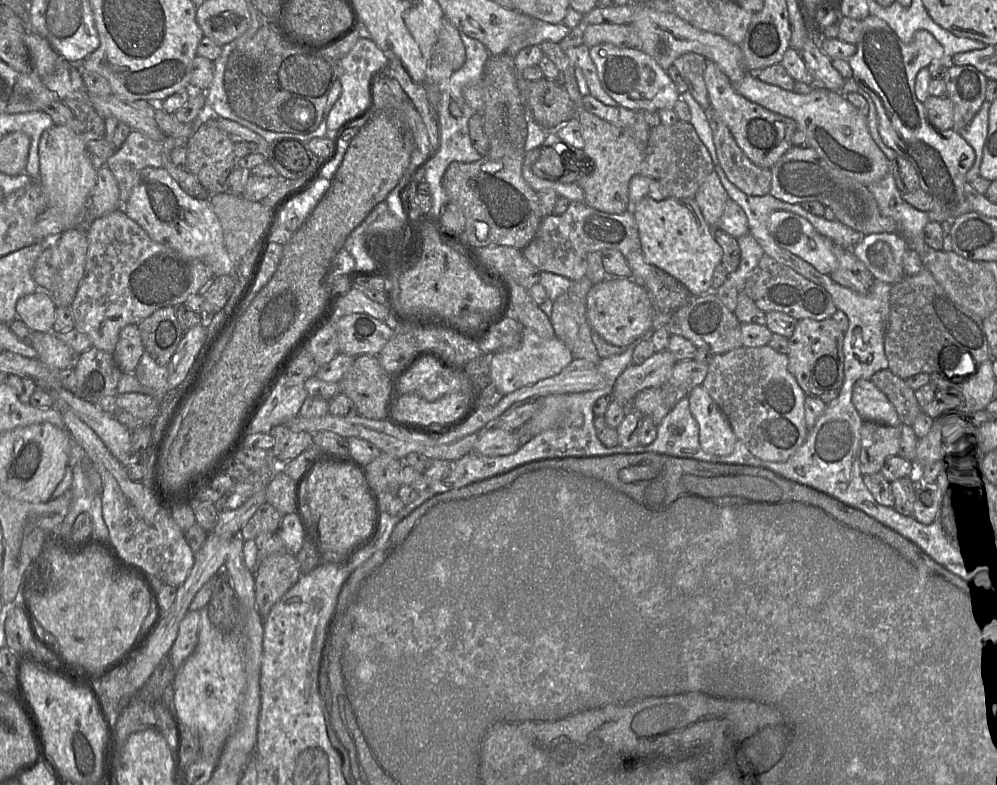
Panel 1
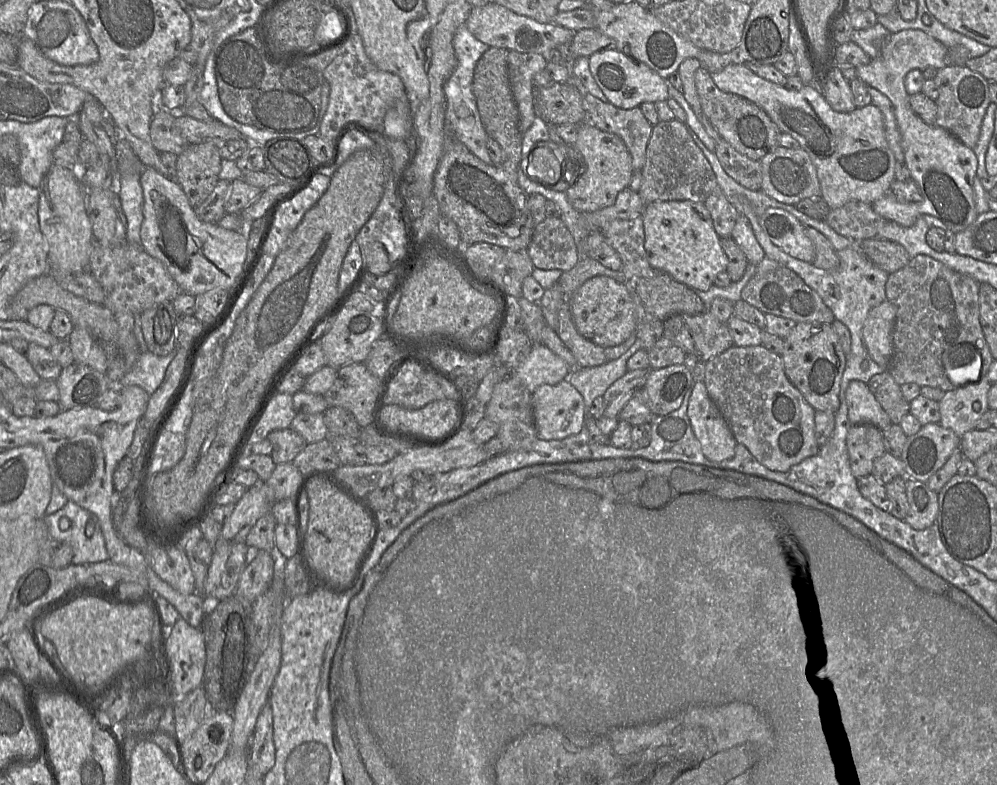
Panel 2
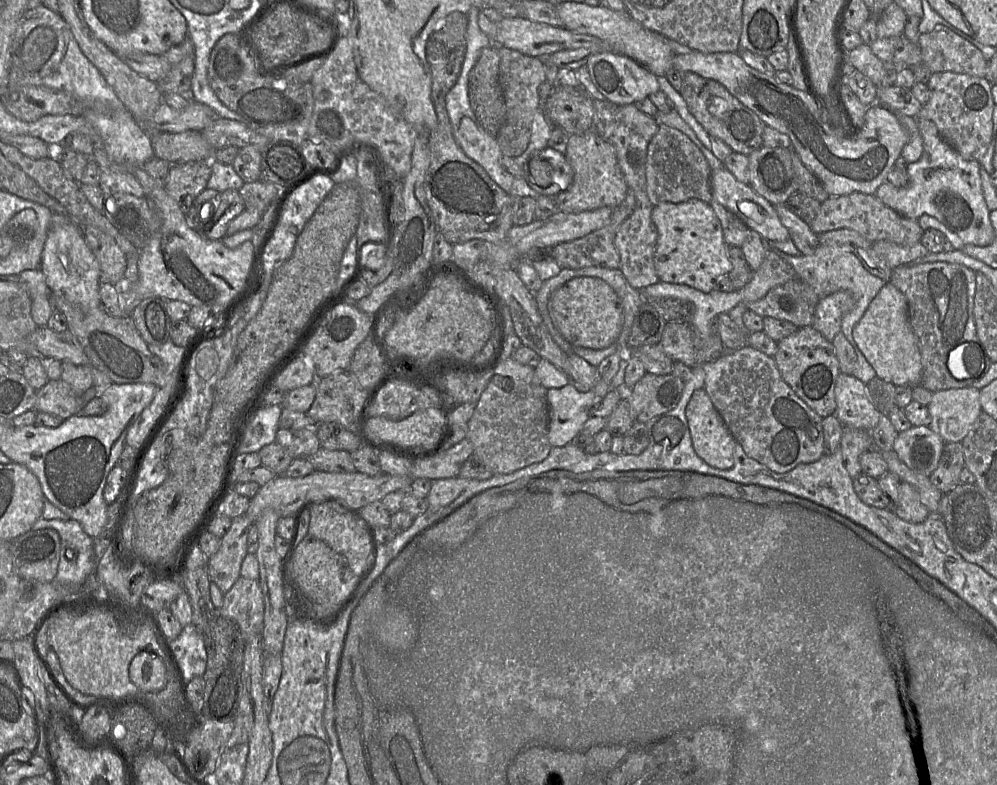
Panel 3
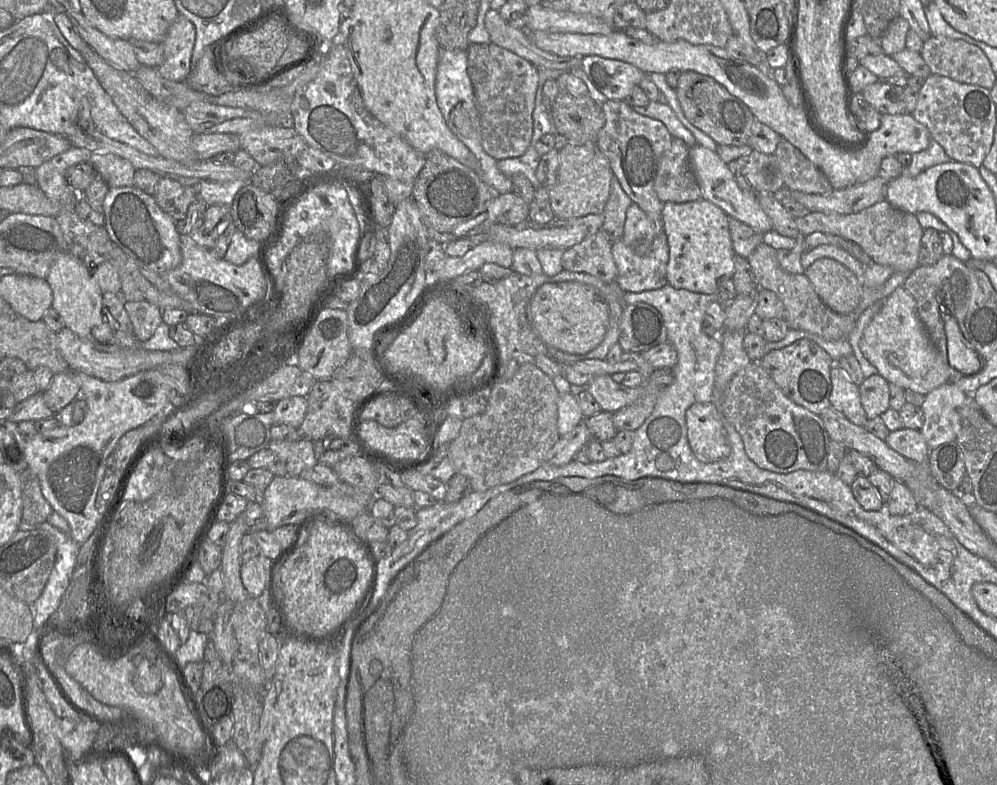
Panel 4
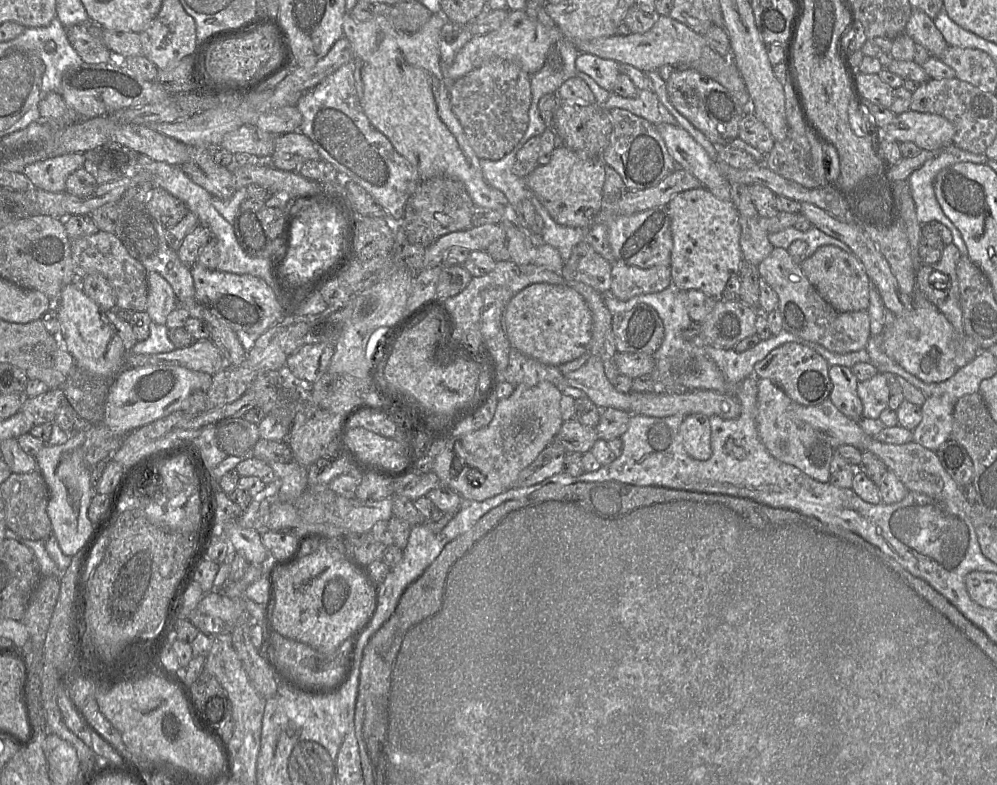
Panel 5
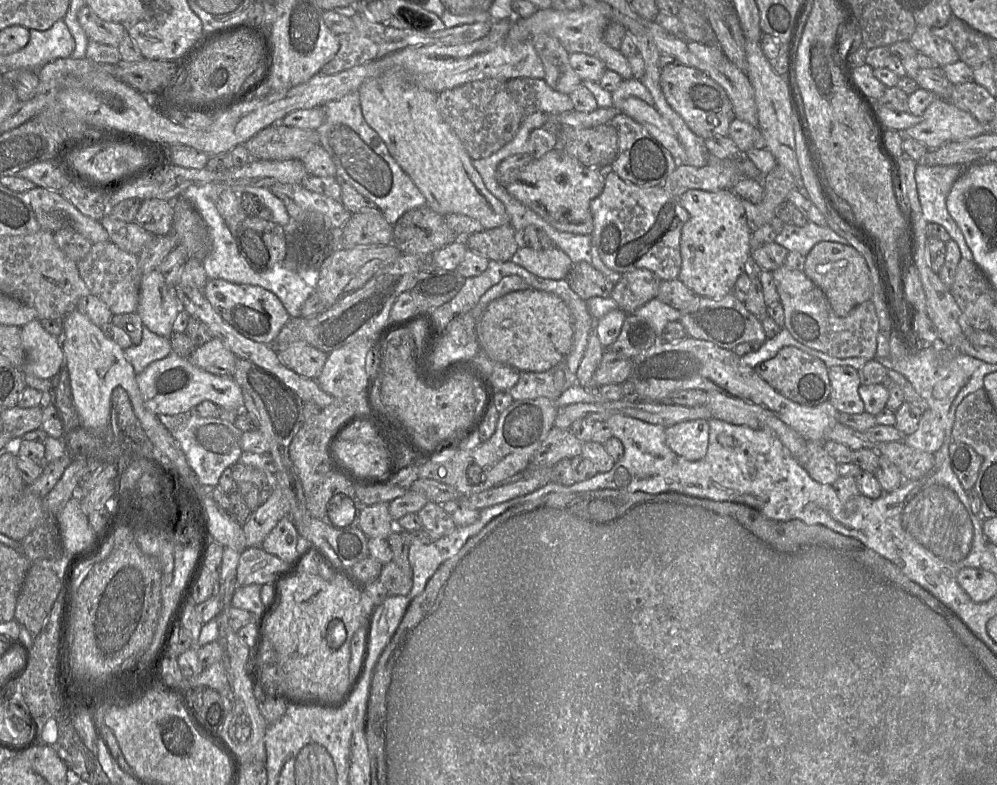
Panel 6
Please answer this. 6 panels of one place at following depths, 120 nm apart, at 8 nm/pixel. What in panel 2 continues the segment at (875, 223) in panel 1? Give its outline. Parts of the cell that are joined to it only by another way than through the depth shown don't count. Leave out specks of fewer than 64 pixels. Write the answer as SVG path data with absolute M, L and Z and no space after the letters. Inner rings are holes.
M777 146L760 160L760 164L762 167L761 190L778 202L795 205L805 198L821 197L816 168L802 148Z

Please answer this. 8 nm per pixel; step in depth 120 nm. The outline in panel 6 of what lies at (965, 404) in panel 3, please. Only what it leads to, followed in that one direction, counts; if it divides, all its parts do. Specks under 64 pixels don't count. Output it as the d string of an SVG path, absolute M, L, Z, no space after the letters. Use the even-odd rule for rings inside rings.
M926 408L917 430L904 436L903 441L910 447L934 454L944 442L945 431L938 415Z

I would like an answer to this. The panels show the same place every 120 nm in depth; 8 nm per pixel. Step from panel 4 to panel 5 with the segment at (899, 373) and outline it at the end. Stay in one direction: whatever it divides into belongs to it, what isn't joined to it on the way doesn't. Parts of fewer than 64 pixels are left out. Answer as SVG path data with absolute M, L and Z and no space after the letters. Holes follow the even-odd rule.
M916 288L912 297L912 313L896 316L881 334L882 351L923 382L943 382L970 363L981 350L972 337L954 328L944 314Z

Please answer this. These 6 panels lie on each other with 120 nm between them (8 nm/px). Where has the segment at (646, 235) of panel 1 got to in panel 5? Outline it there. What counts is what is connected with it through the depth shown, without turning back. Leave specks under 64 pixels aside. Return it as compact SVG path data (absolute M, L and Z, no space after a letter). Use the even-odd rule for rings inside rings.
M704 187L676 194L667 207L673 239L672 285L678 290L698 290L713 298L721 298L727 281L738 274L743 260L738 210L731 201L720 200Z

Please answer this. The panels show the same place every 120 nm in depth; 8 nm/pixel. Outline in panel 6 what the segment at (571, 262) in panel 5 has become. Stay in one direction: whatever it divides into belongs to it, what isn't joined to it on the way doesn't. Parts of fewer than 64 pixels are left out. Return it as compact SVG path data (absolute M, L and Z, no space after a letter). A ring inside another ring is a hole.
M586 261L573 264L565 280L572 291L584 301L592 297L611 297L614 286L604 274Z

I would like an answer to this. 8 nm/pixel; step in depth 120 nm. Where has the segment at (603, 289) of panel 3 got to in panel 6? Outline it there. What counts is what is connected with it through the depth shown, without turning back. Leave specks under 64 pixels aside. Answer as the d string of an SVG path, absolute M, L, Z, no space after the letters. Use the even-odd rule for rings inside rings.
M533 288L493 300L476 324L480 349L492 361L520 372L545 372L568 356L573 329L568 307L558 296Z

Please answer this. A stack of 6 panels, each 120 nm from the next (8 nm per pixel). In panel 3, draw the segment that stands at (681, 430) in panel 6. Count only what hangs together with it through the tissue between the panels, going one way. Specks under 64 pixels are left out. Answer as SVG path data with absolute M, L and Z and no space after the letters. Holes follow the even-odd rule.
M704 388L693 392L685 415L696 454L712 467L731 468L734 464L736 440Z

